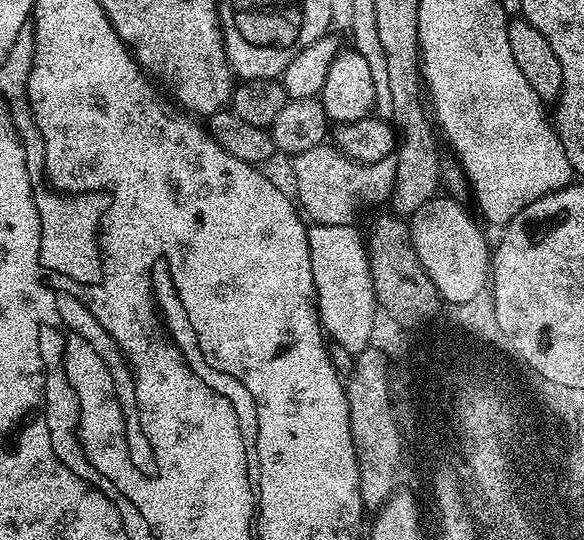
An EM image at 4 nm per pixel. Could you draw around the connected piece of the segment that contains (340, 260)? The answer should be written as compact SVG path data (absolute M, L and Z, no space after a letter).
M316 225L307 228L308 247L312 255L312 279L318 292L318 320L322 328L340 347L344 347L352 354L359 353L359 346L368 341L367 334L371 328L374 312L378 308L378 301L374 298L372 287L372 271L370 261L366 257L365 240L344 225Z

